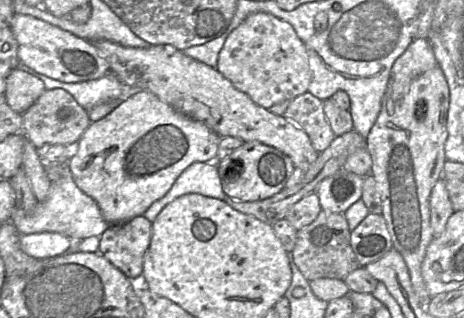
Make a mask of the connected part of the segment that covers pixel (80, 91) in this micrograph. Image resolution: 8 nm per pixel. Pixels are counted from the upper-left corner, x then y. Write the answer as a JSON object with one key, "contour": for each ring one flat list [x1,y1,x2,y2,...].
{"contour":[[23,65,23,67,19,69,42,80,46,90,63,89,67,91,73,96,76,102,87,111,105,102,125,100,132,92,128,86,123,84,118,77,112,73,107,73,96,80,64,83,38,73,26,65]]}

